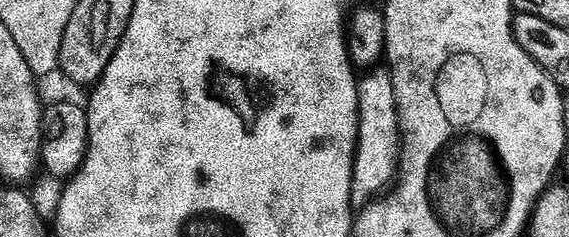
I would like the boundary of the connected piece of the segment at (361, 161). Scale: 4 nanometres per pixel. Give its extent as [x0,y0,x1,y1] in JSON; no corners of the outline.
[352,69,400,201]

